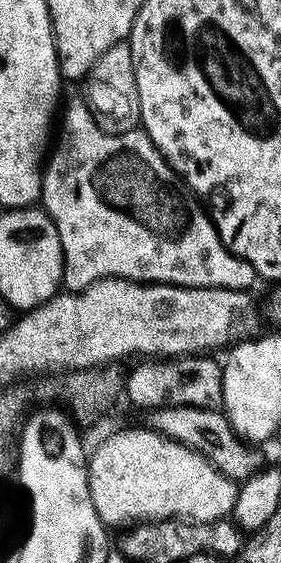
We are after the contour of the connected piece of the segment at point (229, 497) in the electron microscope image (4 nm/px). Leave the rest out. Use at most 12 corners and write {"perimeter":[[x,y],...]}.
{"perimeter":[[144,426],[91,451],[108,526],[231,513],[206,457]]}

